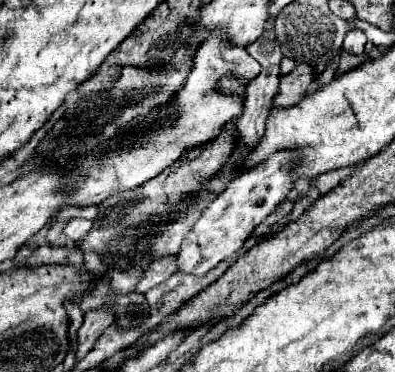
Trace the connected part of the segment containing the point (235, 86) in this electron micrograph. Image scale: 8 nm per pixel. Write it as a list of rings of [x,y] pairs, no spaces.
[[[230,78],[228,82],[218,82],[218,92],[226,92],[226,96],[230,96],[230,92],[238,92],[238,96],[244,98],[246,88],[242,88],[242,84],[238,84],[238,80]]]

